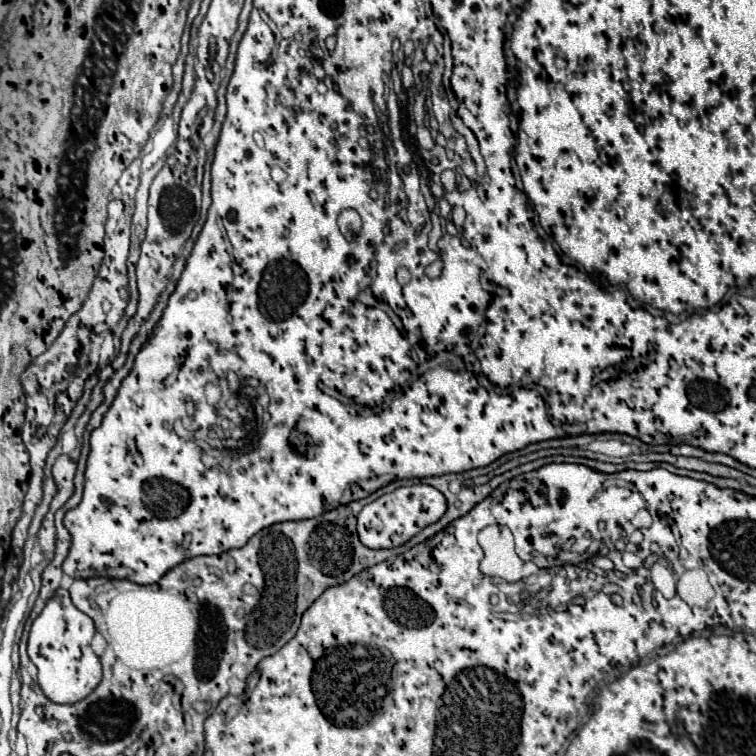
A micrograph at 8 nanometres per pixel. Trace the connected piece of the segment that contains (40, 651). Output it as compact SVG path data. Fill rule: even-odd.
M59 588L55 596L47 600L43 612L35 618L29 632L27 654L39 670L37 682L51 702L57 704L79 702L85 696L89 696L93 688L101 682L101 664L89 646L93 634L95 634L93 620L73 606L69 592L63 588Z

